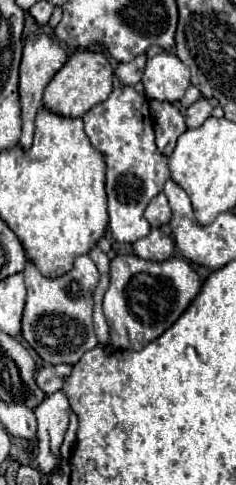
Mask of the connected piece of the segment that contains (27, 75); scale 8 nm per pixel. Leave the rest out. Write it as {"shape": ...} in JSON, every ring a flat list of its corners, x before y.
{"shape":[[33,34,25,40,23,58,21,58,21,66,19,66,19,102,21,102,21,120,23,120,23,130,21,130,19,144,21,144,23,150,29,150,31,144,33,144,35,114,41,108,43,90,49,84,49,80,61,70,65,60,67,60,65,50,61,50,61,46,53,38,49,38,47,34]]}

